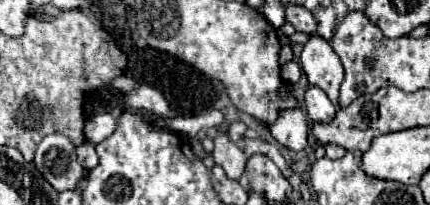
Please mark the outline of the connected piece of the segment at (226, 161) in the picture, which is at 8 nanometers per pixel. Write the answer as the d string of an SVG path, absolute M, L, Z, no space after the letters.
M223 132L215 138L213 158L215 158L215 164L219 164L229 178L233 178L233 180L241 178L247 158L245 158L243 150L235 142L231 142L227 132Z

